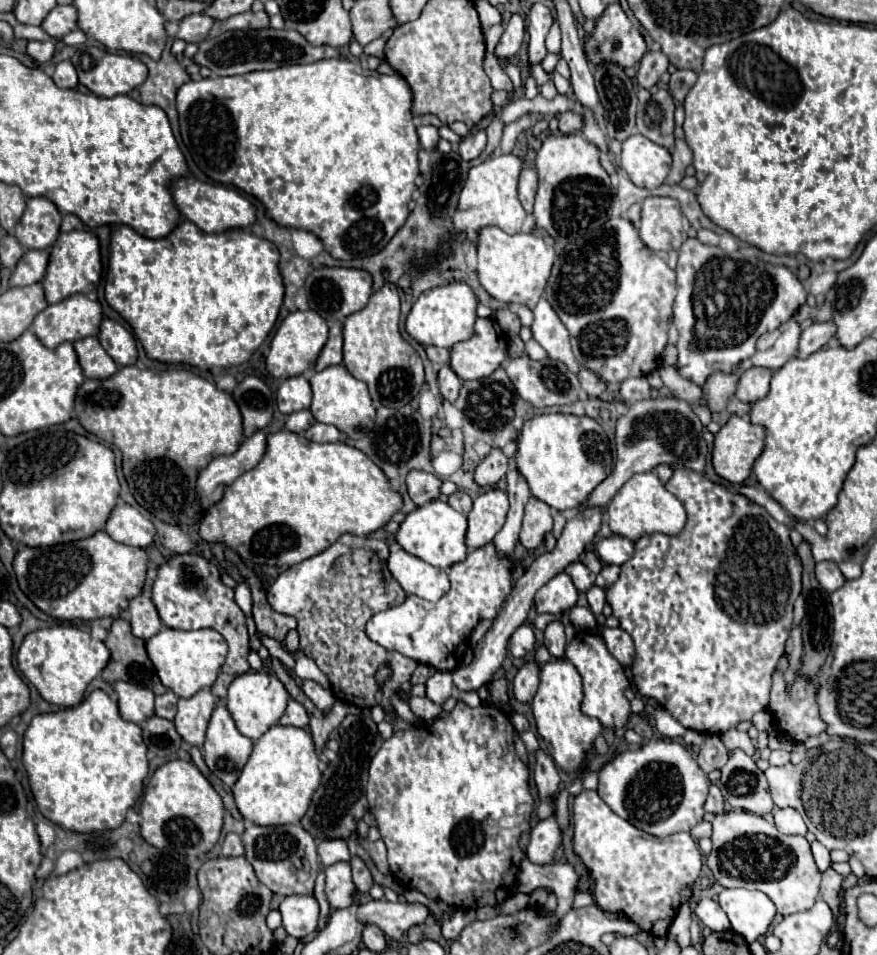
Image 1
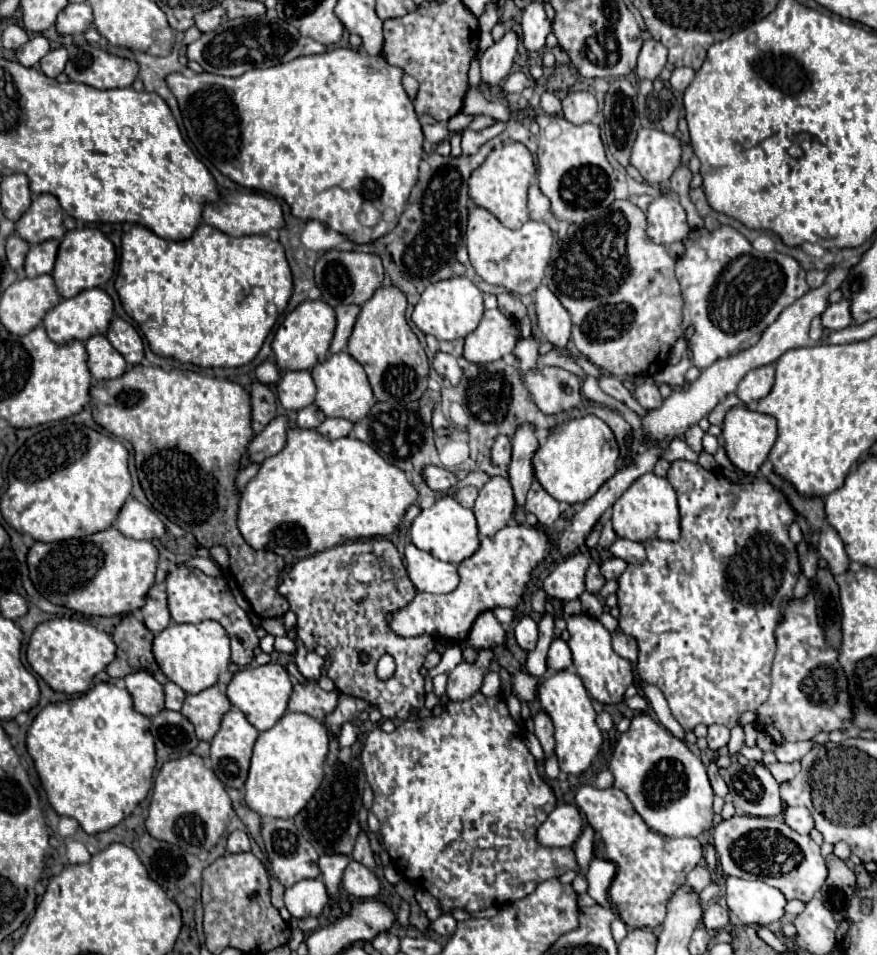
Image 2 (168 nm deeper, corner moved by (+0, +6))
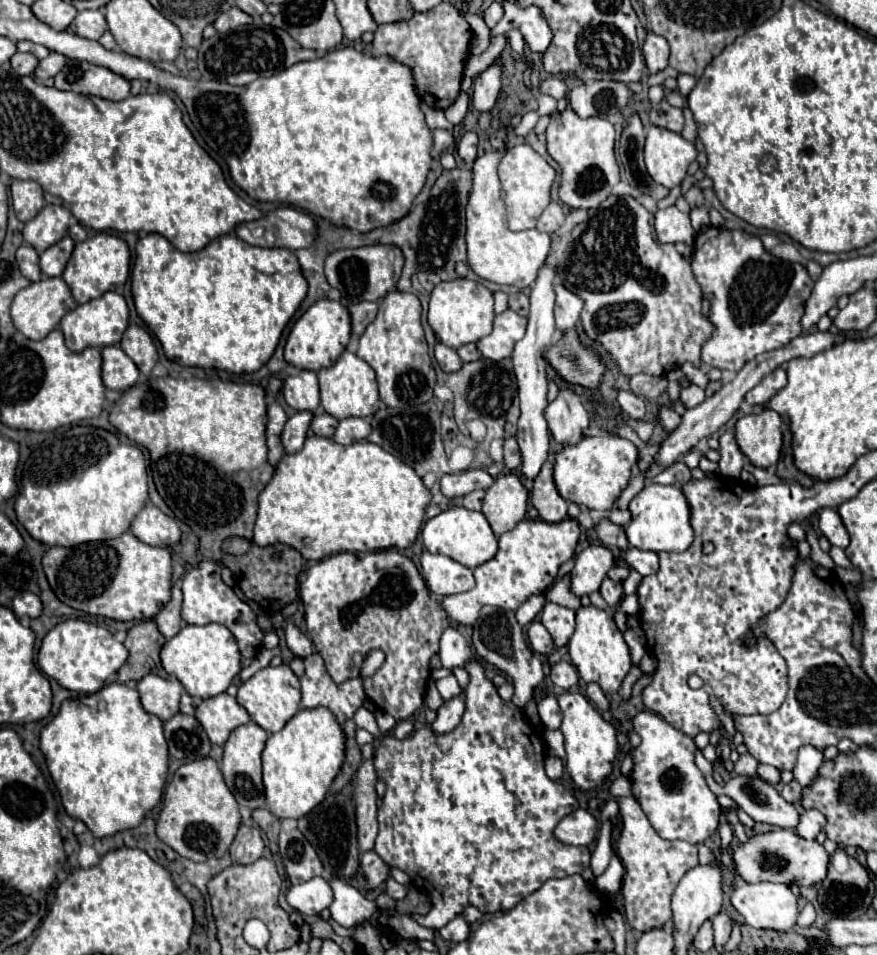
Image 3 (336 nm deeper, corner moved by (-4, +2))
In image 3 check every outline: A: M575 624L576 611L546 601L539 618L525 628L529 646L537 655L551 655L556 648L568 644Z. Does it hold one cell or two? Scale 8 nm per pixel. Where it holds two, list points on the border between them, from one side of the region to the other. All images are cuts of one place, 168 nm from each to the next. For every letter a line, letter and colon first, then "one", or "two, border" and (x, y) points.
A: two, border (539, 618), (540, 623), (548, 631), (556, 647)

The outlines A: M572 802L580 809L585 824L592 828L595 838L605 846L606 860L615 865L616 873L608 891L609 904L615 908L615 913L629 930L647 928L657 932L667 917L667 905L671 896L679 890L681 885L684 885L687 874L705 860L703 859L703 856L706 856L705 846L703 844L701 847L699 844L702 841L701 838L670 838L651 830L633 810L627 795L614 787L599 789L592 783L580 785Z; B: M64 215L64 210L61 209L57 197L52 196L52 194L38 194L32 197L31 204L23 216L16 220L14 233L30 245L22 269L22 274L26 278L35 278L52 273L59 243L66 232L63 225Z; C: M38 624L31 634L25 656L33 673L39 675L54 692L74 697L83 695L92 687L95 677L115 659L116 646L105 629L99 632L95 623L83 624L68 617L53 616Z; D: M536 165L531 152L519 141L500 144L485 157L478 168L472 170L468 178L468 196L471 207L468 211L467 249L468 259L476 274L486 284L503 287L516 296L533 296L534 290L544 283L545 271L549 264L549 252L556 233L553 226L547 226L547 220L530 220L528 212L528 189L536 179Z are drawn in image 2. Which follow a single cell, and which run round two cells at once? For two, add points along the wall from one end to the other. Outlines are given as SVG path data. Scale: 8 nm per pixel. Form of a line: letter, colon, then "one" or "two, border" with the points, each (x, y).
A: one
B: two, border (59, 241), (57, 239), (46, 239), (30, 245)
C: one
D: two, border (471, 205), (478, 205), (490, 211), (504, 225), (510, 228), (521, 227), (529, 220)

